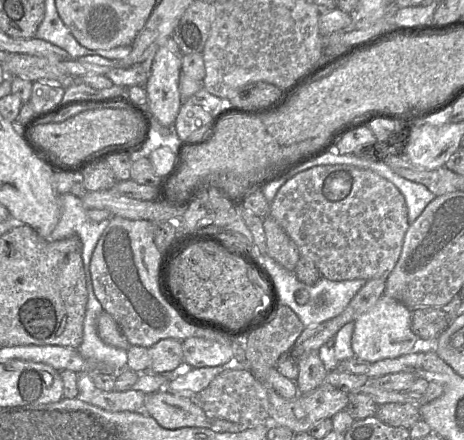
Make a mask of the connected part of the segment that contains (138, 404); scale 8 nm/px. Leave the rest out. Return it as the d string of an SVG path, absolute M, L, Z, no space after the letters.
M132 388L125 391L96 391L89 402L110 412L144 412L145 397L145 393Z

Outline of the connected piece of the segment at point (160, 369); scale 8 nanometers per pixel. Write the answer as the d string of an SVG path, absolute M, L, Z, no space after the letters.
M166 338L148 348L149 370L154 374L169 374L183 362L182 341Z

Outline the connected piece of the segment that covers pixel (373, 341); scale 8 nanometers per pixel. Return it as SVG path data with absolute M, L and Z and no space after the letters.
M382 295L374 306L354 321L351 337L354 356L368 362L376 362L417 351L419 338L411 329L411 314L412 310L404 304Z

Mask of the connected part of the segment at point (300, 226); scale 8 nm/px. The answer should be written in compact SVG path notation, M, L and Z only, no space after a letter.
M347 165L317 166L296 174L278 190L274 200L270 204L269 215L276 220L296 244L300 257L312 261L320 271L321 276L331 281L387 279L400 257L404 237L409 228L408 209L401 192L391 182L376 173Z

